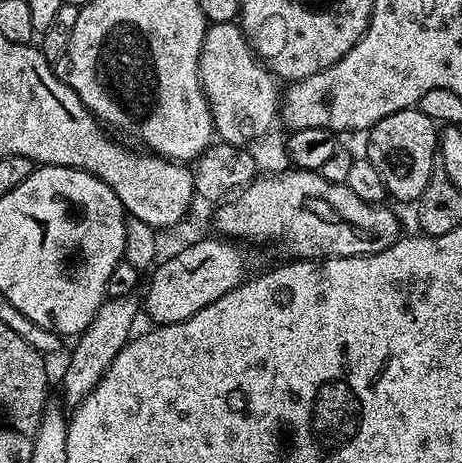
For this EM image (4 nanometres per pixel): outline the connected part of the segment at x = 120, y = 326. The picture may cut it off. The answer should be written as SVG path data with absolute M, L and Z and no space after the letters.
M139 292L105 298L90 326L77 336L77 343L62 375L62 395L69 408L73 409L84 401L108 369L109 363L117 357L118 351L128 344L133 332L134 316L137 313L139 315L141 309L142 297Z

